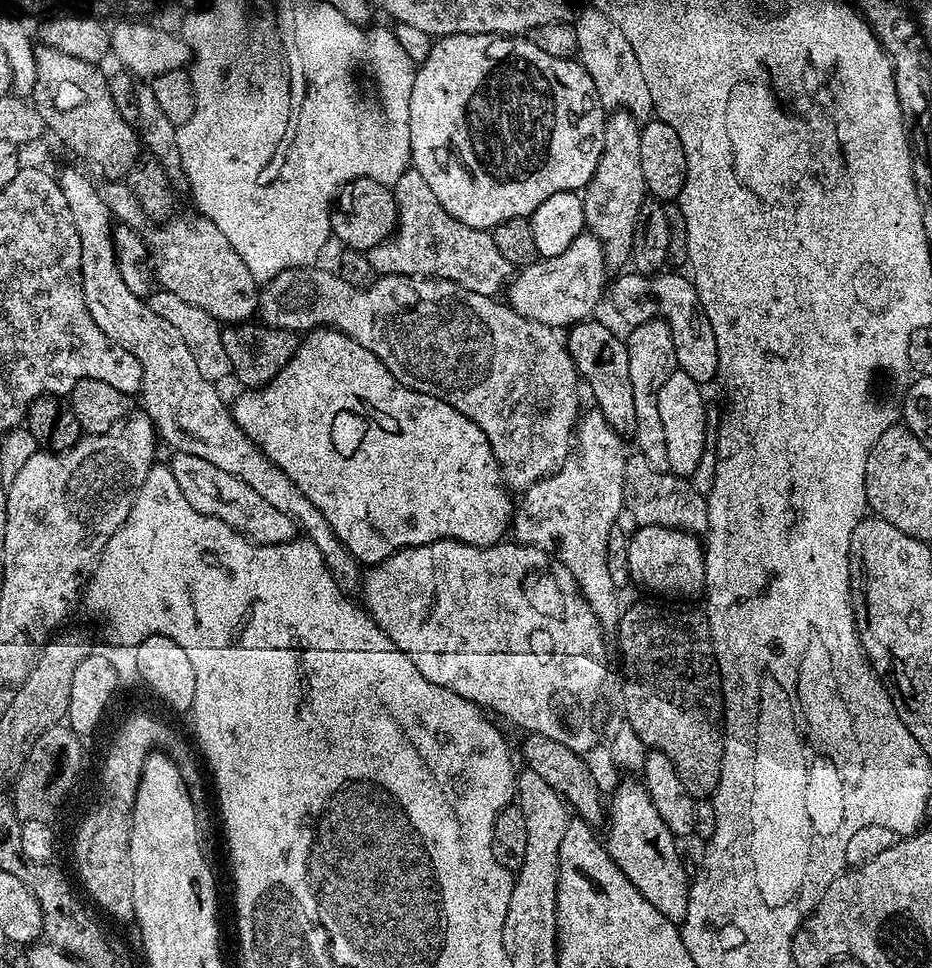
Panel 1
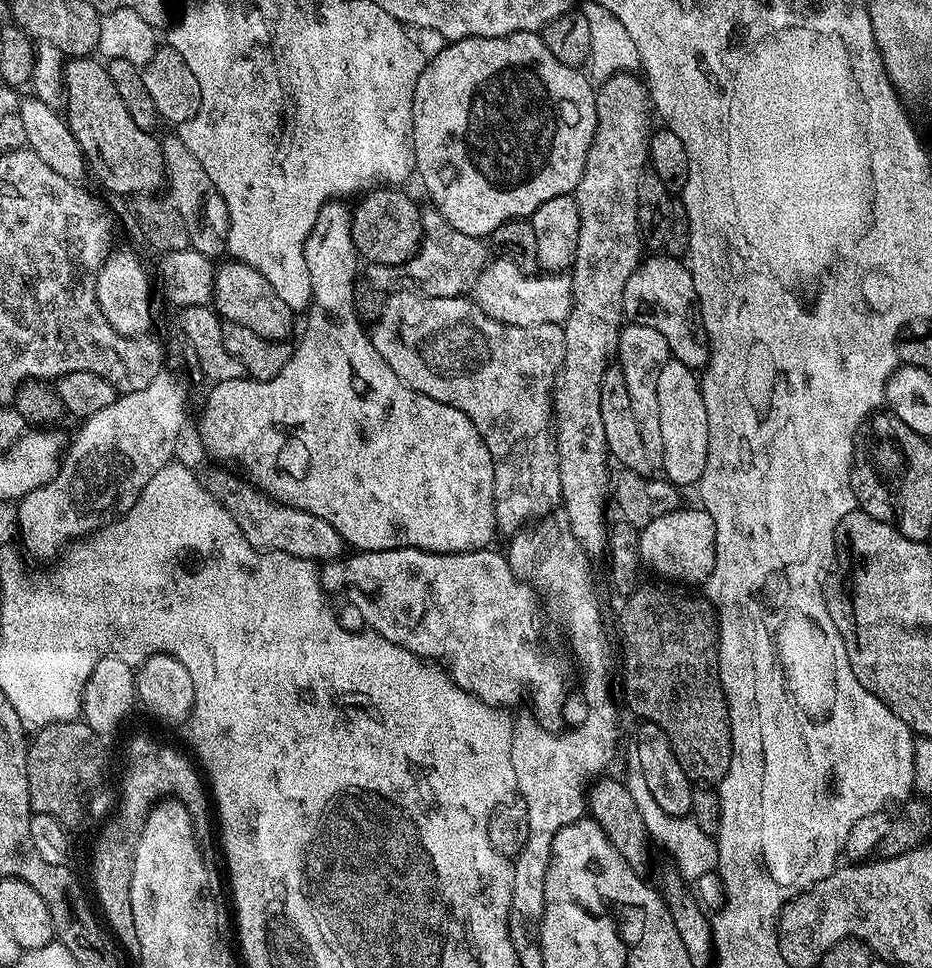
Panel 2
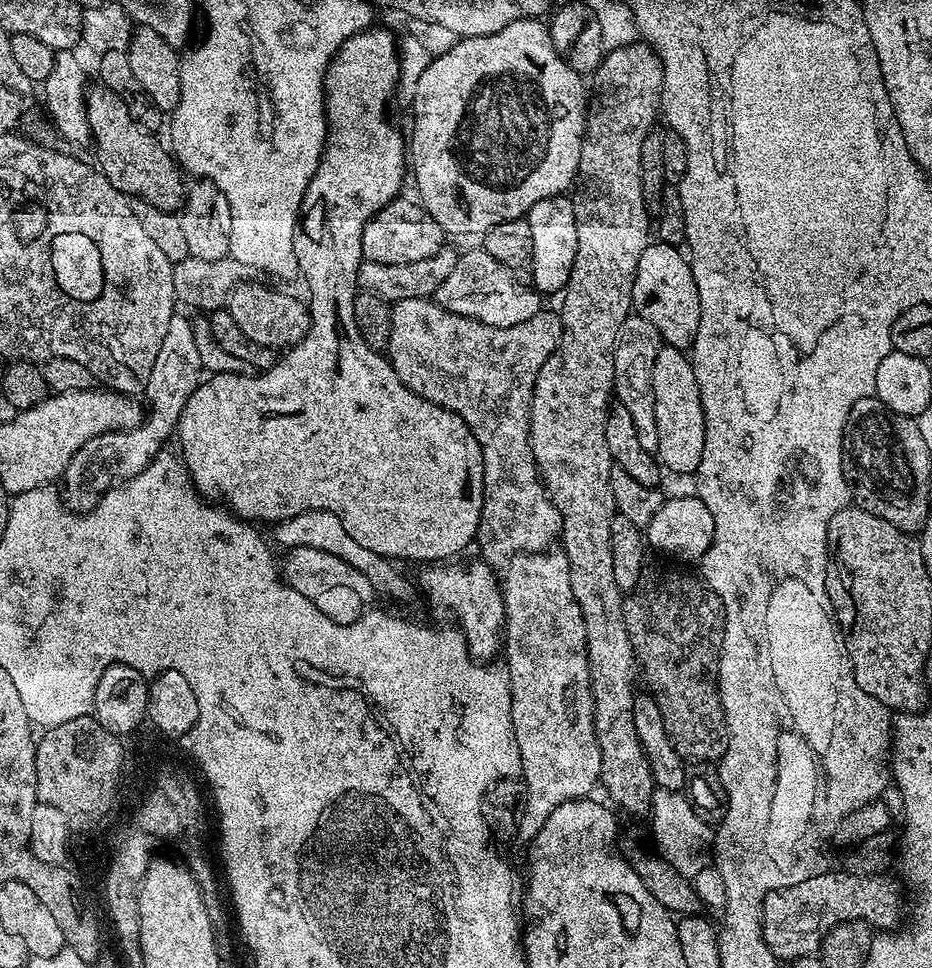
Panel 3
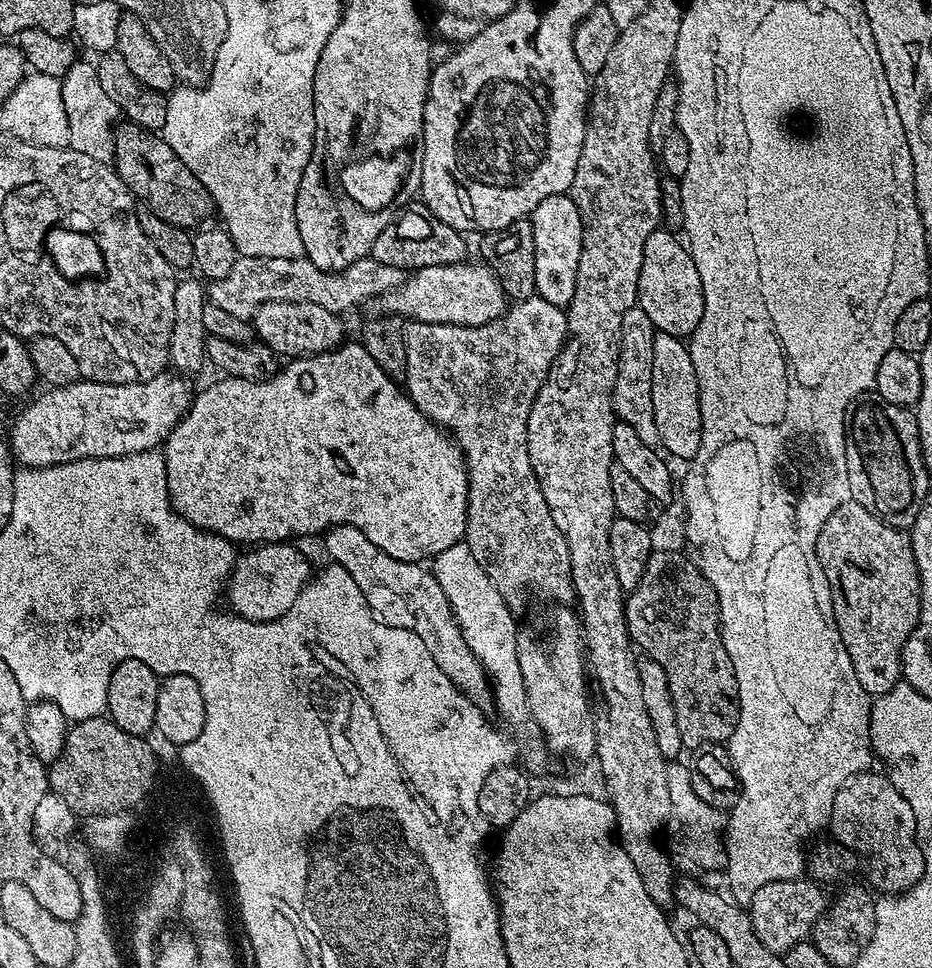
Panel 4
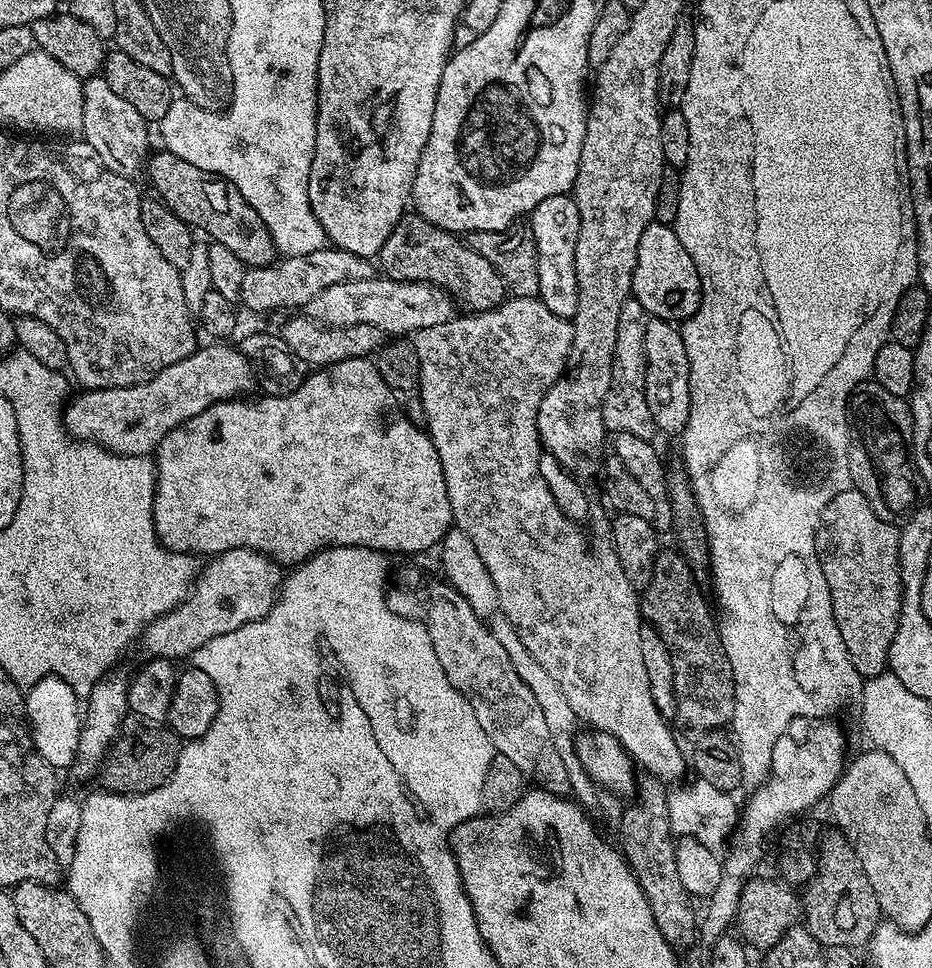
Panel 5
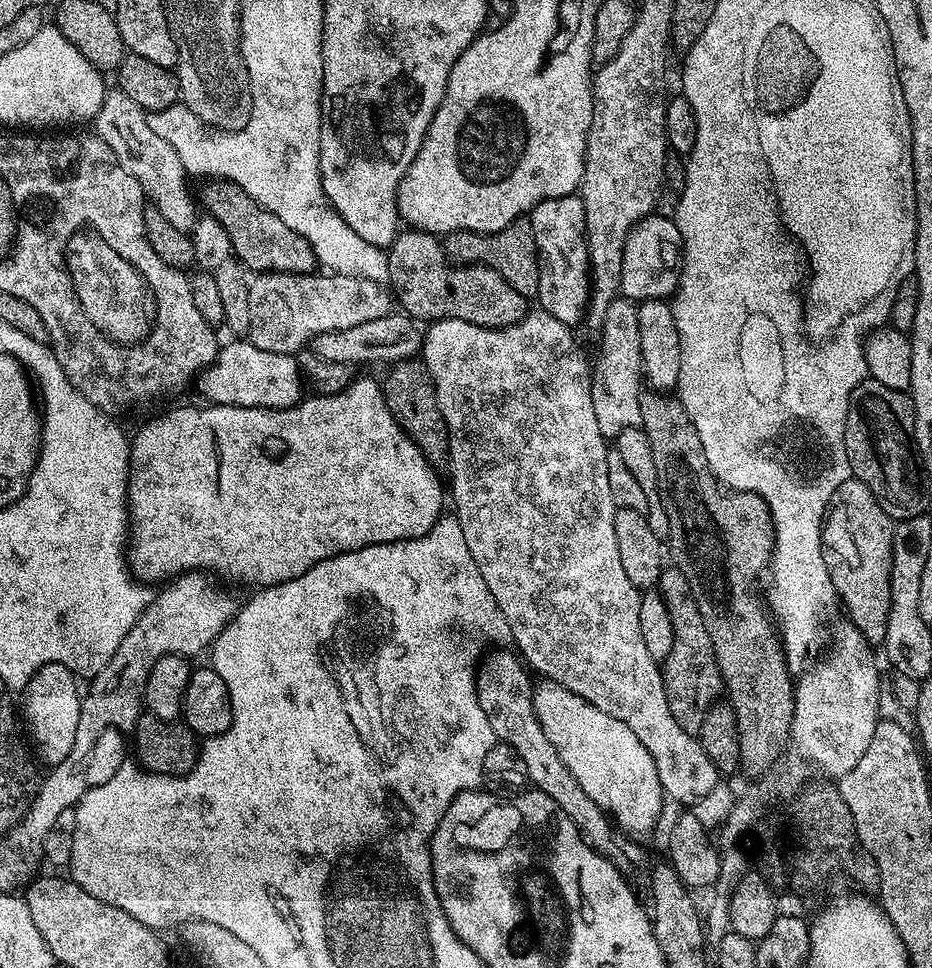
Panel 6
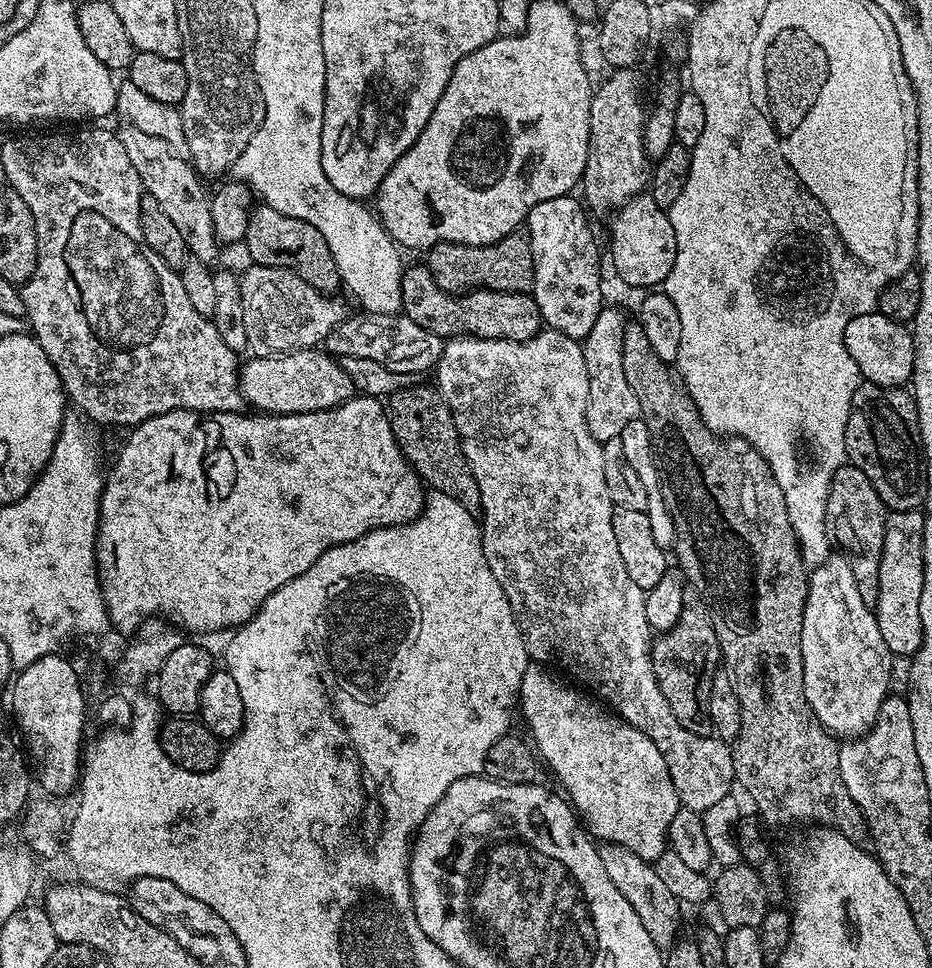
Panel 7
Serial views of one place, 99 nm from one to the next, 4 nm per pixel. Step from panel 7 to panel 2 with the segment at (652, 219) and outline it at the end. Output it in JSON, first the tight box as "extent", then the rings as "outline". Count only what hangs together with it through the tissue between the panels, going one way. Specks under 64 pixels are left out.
{"extent":[624,254,705,370],"outline":[[[652,254],[649,260],[648,257],[641,259],[634,274],[630,274],[630,282],[626,282],[624,315],[631,323],[650,326],[654,330],[658,330],[658,334],[662,334],[662,338],[666,338],[669,353],[675,359],[682,361],[686,367],[696,370],[705,363],[705,349],[702,347],[701,341],[700,344],[696,341],[696,332],[698,336],[698,301],[694,290],[694,278],[692,271],[689,270],[683,259],[672,254]]]}

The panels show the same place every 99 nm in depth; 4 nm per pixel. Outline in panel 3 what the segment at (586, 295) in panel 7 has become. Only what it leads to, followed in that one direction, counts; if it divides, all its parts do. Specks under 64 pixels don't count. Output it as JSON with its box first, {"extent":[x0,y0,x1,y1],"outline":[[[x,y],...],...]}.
{"extent":[526,195,578,294],"outline":[[[567,195],[542,198],[542,202],[534,202],[526,219],[530,226],[530,238],[534,238],[531,287],[541,294],[563,293],[564,287],[568,285],[570,270],[574,266],[574,254],[578,254],[578,226],[571,199]]]}

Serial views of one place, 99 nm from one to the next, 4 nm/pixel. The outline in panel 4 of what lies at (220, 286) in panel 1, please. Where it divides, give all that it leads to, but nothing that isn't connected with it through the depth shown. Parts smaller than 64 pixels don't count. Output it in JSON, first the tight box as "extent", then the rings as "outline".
{"extent":[254,302,345,358],"outline":[[[270,302],[263,304],[254,317],[254,332],[259,343],[270,346],[281,358],[317,356],[345,343],[344,324],[337,313],[314,302]]]}

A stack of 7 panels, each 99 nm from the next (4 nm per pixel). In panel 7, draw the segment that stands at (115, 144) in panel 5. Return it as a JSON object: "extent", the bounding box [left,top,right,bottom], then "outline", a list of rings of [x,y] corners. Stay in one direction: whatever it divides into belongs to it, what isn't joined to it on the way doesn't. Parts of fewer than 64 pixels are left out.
{"extent":[118,124,222,265],"outline":[[[126,124],[118,135],[134,170],[138,170],[143,191],[157,199],[158,206],[169,216],[170,222],[181,232],[189,255],[203,264],[213,265],[222,251],[213,224],[213,214],[209,193],[205,192],[201,177],[191,163],[179,152],[175,152],[168,142],[152,134],[145,134],[137,127]]]}

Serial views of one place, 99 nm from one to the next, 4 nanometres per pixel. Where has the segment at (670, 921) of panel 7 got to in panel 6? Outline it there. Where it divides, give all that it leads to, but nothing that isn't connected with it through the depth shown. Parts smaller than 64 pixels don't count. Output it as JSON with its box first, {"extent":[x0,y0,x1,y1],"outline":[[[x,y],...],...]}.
{"extent":[476,651,621,862],"outline":[[[515,651],[492,652],[484,660],[484,669],[476,672],[476,693],[478,702],[482,706],[482,714],[486,714],[486,722],[490,722],[490,730],[495,734],[497,741],[508,744],[522,758],[526,766],[528,784],[533,789],[558,802],[562,814],[576,824],[583,838],[595,852],[600,852],[609,860],[616,862],[621,859],[621,850],[618,843],[618,832],[608,813],[603,812],[578,786],[578,778],[570,774],[566,762],[562,762],[558,750],[554,750],[550,738],[542,730],[542,722],[538,722],[538,714],[534,714],[534,680],[529,669],[522,663],[521,657]]]}

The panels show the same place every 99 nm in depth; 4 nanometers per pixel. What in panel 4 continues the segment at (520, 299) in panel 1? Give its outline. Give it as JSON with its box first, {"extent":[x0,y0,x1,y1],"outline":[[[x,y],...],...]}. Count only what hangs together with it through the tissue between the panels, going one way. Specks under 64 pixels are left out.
{"extent":[375,262,510,326],"outline":[[[483,262],[477,264],[435,264],[415,269],[402,286],[376,297],[375,311],[386,316],[399,316],[405,321],[482,326],[503,316],[510,301],[504,295],[498,278]]]}

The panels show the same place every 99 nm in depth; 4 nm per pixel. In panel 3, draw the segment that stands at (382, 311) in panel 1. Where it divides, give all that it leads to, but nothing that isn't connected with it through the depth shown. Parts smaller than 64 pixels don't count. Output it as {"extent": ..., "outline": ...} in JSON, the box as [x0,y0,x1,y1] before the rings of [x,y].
{"extent":[386,298,560,566],"outline":[[[406,298],[405,300],[397,300],[391,305],[392,325],[390,326],[390,338],[386,349],[386,358],[392,364],[394,374],[398,374],[398,378],[410,390],[414,390],[414,394],[418,394],[422,398],[426,398],[430,402],[434,402],[438,406],[442,406],[446,410],[450,410],[454,414],[458,414],[466,422],[466,426],[474,434],[474,438],[480,444],[482,450],[482,466],[484,467],[484,505],[482,506],[482,514],[480,515],[480,525],[476,531],[475,547],[480,547],[479,559],[483,563],[493,566],[503,566],[512,559],[526,552],[542,552],[551,549],[551,544],[557,543],[560,536],[560,516],[556,513],[556,507],[552,505],[548,499],[544,485],[538,479],[536,471],[536,460],[532,457],[532,447],[530,446],[530,410],[532,409],[532,391],[534,390],[534,382],[538,378],[538,374],[542,370],[542,366],[552,356],[556,350],[556,345],[560,343],[560,318],[555,311],[548,312],[542,310],[534,318],[530,318],[526,322],[522,322],[518,326],[510,326],[509,328],[499,328],[498,326],[486,326],[479,324],[477,320],[471,320],[465,316],[454,314],[450,310],[446,310],[436,303],[432,298]]]}

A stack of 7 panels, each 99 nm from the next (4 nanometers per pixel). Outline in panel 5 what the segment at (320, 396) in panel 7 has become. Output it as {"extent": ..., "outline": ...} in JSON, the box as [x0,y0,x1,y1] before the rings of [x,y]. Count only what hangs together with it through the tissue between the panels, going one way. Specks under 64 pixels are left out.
{"extent":[64,342,258,456],"outline":[[[208,342],[208,345],[197,347],[182,362],[174,362],[174,366],[166,366],[154,378],[150,378],[141,384],[135,384],[129,388],[90,388],[80,390],[80,393],[69,399],[64,409],[64,427],[68,435],[89,442],[101,444],[112,452],[122,455],[147,456],[155,453],[156,447],[162,442],[170,430],[182,426],[190,418],[202,414],[211,404],[220,404],[223,400],[235,400],[243,397],[251,388],[255,389],[258,384],[258,373],[253,368],[239,347],[228,342]]]}

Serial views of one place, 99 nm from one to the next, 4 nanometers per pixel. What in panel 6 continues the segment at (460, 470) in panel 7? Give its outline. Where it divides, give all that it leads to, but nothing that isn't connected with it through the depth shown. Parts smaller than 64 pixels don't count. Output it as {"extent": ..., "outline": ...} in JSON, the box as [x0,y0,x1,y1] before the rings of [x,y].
{"extent":[382,359,448,466],"outline":[[[423,359],[400,360],[387,369],[388,377],[383,377],[382,387],[386,406],[394,414],[398,426],[424,452],[424,456],[433,466],[440,466],[448,458],[448,427],[442,410],[438,410],[438,398],[434,382]]]}

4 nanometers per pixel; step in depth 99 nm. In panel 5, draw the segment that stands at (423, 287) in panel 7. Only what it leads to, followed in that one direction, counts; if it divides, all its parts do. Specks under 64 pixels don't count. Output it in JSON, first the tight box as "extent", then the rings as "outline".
{"extent":[378,214,506,314],"outline":[[[415,214],[405,215],[398,226],[394,226],[378,254],[378,268],[390,280],[420,282],[443,288],[457,305],[465,304],[468,307],[465,309],[472,314],[489,312],[506,299],[506,289],[498,270],[494,270],[482,254],[469,248],[457,233],[442,230]]]}

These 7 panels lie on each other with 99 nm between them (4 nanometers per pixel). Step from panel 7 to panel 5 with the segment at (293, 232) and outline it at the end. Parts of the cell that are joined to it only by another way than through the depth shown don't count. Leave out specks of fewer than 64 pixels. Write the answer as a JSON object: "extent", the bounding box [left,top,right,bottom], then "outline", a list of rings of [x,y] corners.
{"extent":[146,150,278,268],"outline":[[[167,150],[153,151],[146,160],[146,176],[152,183],[152,188],[157,197],[182,222],[190,226],[201,228],[209,241],[226,246],[233,254],[238,254],[242,262],[248,268],[266,266],[277,259],[278,253],[272,247],[272,239],[258,214],[242,198],[238,186],[234,186],[229,180],[215,176],[212,172],[198,170],[198,166],[190,166],[186,158],[178,158],[178,154]]]}

